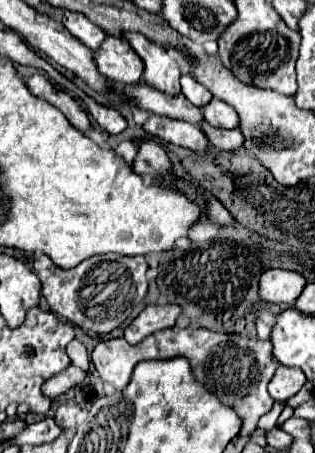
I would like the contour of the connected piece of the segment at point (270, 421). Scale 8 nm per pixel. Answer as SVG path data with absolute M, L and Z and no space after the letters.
M274 404L272 406L272 410L258 422L258 426L262 428L262 430L272 430L274 426L276 426L276 420L278 420L278 416L280 416L280 412L282 412L282 404Z

